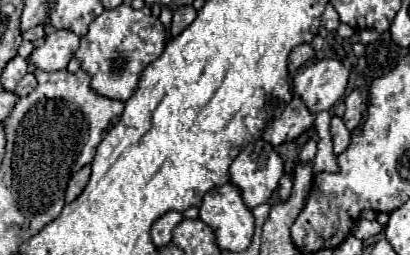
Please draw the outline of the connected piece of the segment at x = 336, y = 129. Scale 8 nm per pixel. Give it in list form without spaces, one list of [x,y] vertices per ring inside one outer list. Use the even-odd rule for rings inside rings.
[[[333,116],[333,120],[331,120],[331,136],[333,136],[335,154],[345,152],[349,142],[351,142],[351,132],[345,128],[345,124],[343,124],[343,120],[339,116]]]

